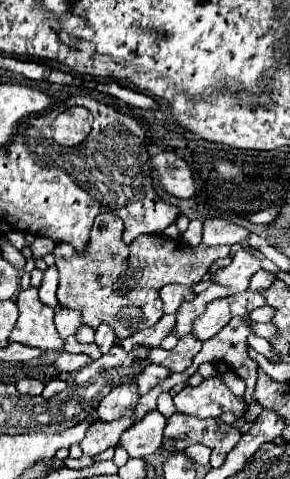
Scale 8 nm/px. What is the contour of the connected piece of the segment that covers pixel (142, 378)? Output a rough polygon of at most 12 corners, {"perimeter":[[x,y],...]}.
{"perimeter":[[150,365],[136,375],[140,395],[148,393],[170,369]]}

